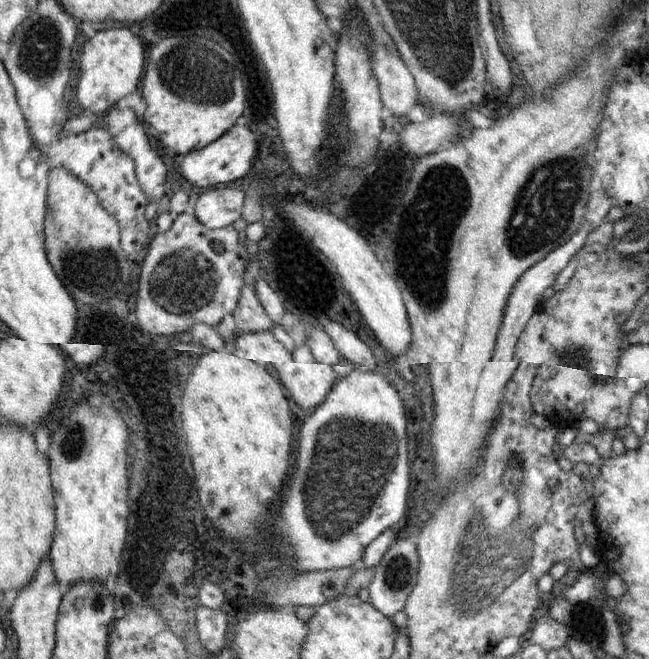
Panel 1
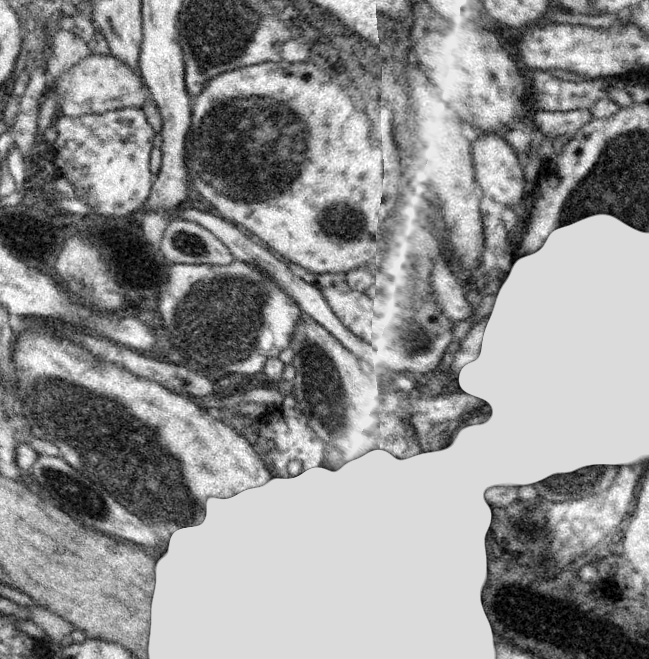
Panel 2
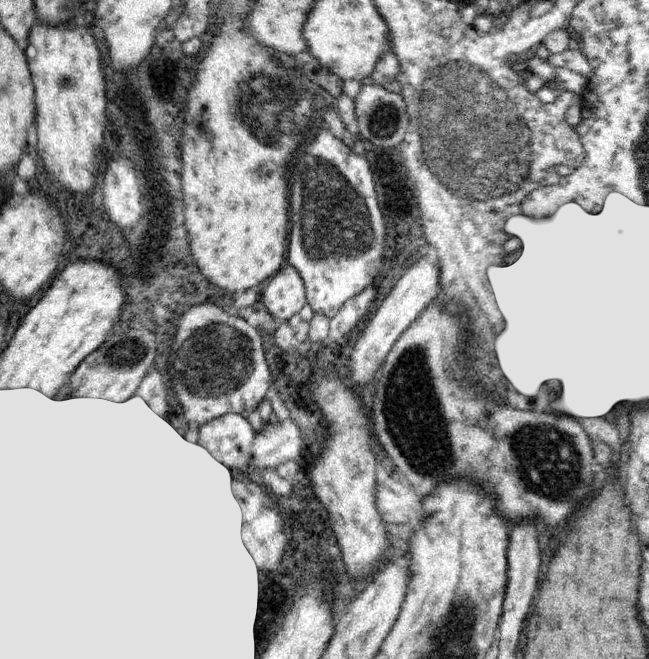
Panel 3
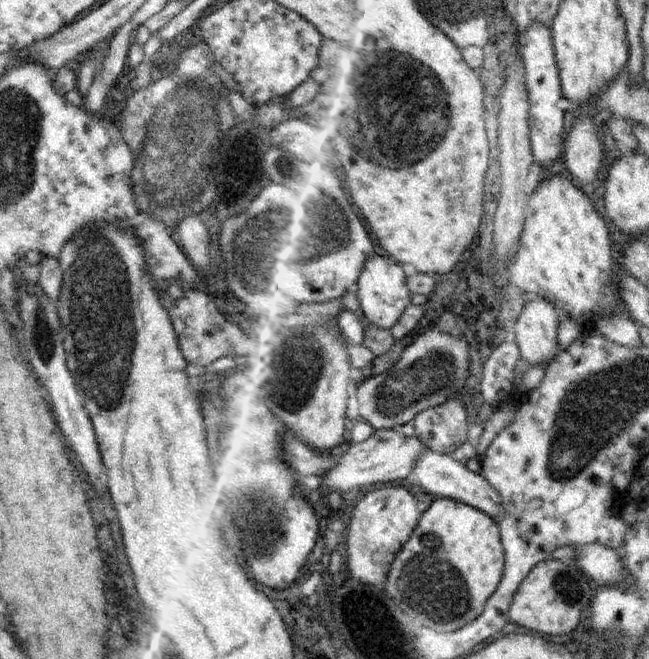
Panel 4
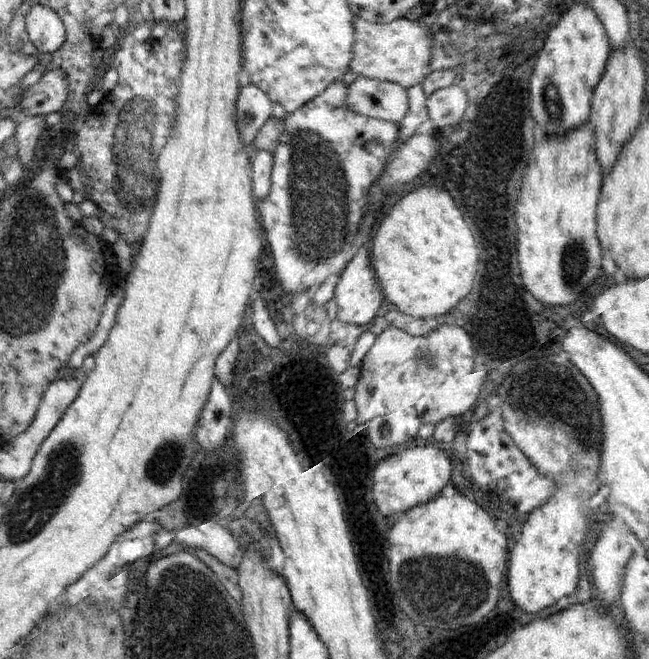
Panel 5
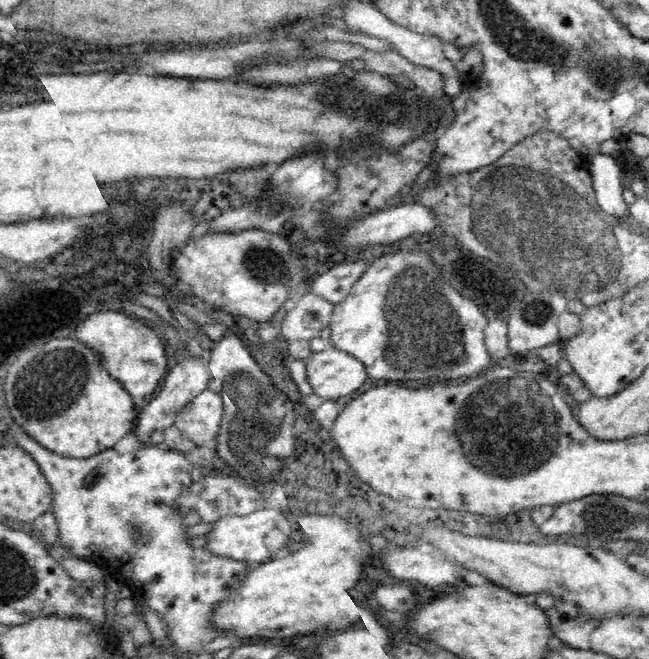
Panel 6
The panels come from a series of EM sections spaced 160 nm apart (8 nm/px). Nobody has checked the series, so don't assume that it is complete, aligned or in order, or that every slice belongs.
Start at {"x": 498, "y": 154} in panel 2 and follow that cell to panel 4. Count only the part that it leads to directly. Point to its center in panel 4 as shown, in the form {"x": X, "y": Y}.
{"x": 537, "y": 330}

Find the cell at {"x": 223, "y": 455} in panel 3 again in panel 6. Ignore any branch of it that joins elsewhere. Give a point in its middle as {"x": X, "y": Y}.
{"x": 198, "y": 420}

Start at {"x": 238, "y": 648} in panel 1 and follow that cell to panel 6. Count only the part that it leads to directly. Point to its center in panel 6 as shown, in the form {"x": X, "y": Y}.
{"x": 641, "y": 407}

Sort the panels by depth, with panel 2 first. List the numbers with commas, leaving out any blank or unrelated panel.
2, 4, 6, 3, 1, 5

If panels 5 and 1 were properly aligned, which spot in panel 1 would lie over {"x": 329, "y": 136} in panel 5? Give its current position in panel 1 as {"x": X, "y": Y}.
{"x": 313, "y": 562}

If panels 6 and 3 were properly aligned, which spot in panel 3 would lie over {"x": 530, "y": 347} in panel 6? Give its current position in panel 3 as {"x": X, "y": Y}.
{"x": 346, "y": 116}

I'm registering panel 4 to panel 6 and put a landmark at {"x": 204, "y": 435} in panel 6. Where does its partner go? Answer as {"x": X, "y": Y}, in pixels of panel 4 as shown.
{"x": 450, "y": 423}

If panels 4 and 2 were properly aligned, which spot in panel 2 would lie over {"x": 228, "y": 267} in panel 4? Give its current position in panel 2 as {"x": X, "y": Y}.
{"x": 213, "y": 346}

